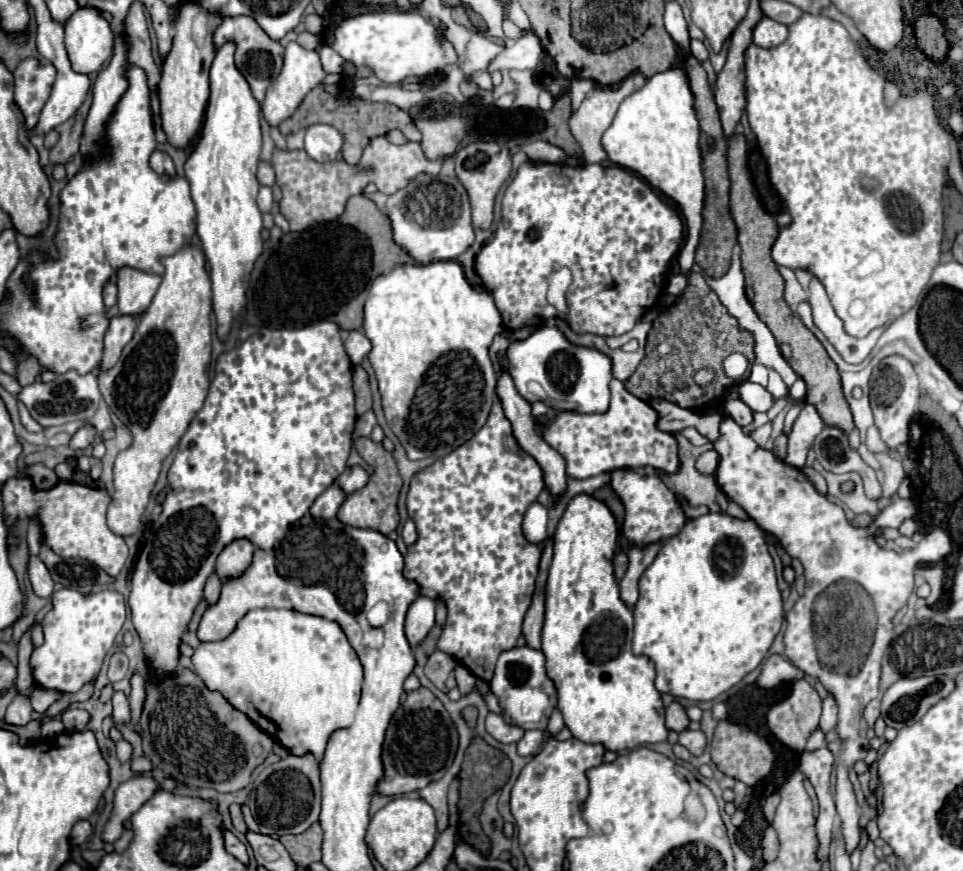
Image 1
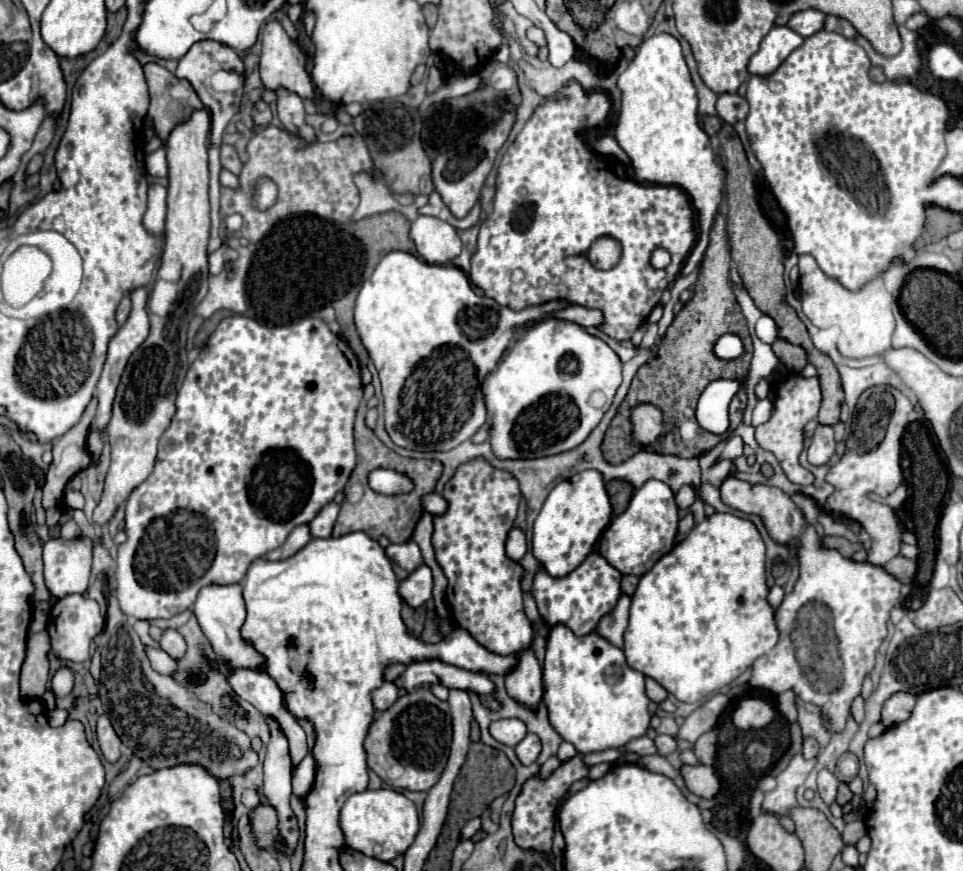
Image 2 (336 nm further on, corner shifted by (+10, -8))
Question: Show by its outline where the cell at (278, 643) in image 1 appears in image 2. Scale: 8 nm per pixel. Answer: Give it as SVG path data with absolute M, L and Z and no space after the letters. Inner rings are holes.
M166 629L162 631L162 637L160 637L160 649L164 649L172 659L180 659L186 651L186 643L178 631Z

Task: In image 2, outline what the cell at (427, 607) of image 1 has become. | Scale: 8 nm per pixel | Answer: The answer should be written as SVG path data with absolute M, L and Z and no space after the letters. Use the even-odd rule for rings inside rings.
M422 563L404 581L400 581L398 593L410 607L420 607L424 605L424 601L432 598L432 587L432 571L426 563Z

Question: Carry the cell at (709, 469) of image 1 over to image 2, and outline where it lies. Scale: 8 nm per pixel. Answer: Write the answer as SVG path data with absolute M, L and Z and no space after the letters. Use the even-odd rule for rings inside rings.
M682 487L676 495L676 503L680 509L688 509L694 503L694 499L696 499L696 493L692 487Z

